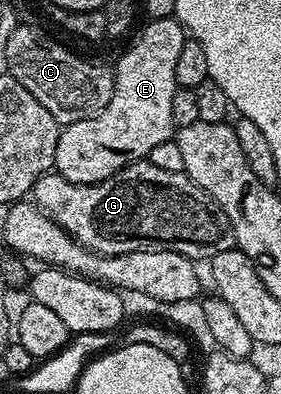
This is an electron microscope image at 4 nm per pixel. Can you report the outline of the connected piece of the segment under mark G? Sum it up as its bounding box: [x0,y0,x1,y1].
[31,162,234,262]

